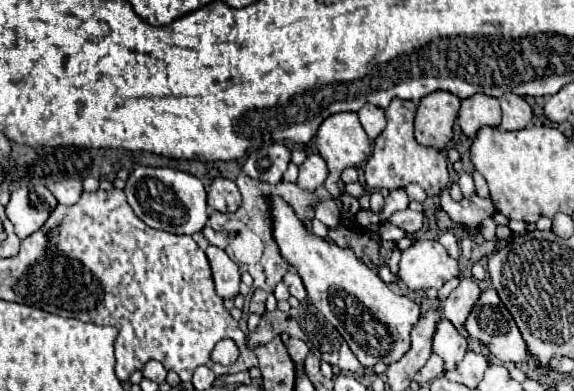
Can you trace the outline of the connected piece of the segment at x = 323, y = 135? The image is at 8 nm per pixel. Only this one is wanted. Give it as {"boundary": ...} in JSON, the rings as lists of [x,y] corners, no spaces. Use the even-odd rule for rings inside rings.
{"boundary":[[[340,112],[340,114],[328,116],[320,124],[318,134],[316,134],[316,146],[318,146],[320,156],[326,160],[328,168],[330,168],[330,174],[324,182],[324,188],[332,194],[332,198],[338,198],[340,196],[340,188],[338,188],[340,172],[348,166],[358,166],[368,158],[368,154],[371,154],[371,140],[368,138],[368,134],[364,132],[356,112]]]}

